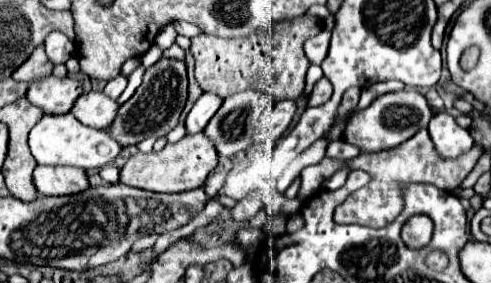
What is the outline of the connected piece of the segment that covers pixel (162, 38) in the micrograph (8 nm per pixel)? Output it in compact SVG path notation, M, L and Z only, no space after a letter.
M166 25L160 33L158 33L158 37L156 37L156 43L162 47L162 49L168 49L172 43L174 43L174 39L176 39L176 29L174 29L174 25Z

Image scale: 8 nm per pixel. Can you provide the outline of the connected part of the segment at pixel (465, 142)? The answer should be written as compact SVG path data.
M440 111L430 119L428 132L436 150L444 158L457 158L470 151L474 145L470 131L462 129L456 119L446 111Z

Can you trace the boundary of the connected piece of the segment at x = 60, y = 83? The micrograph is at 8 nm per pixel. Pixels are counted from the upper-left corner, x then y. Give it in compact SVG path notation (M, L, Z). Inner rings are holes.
M54 75L34 79L28 87L26 99L50 115L64 115L72 109L74 101L82 95L80 81L72 77L58 79Z

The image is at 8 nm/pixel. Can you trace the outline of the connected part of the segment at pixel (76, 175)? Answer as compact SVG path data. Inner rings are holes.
M38 165L34 169L34 187L40 195L74 195L88 189L90 183L84 169Z

